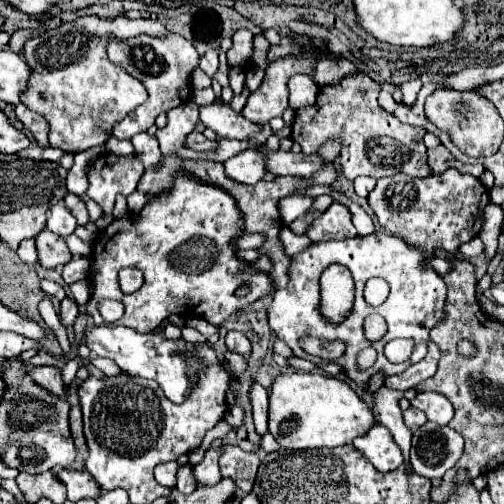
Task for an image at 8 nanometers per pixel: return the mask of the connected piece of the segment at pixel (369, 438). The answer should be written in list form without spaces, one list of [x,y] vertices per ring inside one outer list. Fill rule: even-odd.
[[[373,426],[367,434],[353,440],[353,446],[363,452],[379,472],[391,472],[403,464],[403,454],[385,426]]]

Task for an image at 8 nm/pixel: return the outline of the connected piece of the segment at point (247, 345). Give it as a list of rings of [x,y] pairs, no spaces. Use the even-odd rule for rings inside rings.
[[[227,332],[225,336],[225,344],[231,352],[237,352],[241,356],[249,356],[251,354],[251,342],[247,340],[247,336],[243,332]]]

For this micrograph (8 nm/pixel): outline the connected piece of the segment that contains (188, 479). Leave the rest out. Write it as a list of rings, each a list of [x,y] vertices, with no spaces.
[[[193,464],[181,466],[177,470],[177,490],[181,494],[191,494],[195,488],[197,488],[197,480],[193,476]]]

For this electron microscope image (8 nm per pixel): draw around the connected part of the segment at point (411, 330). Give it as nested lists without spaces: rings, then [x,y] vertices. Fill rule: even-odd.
[[[373,232],[373,234],[367,234],[367,236],[353,236],[353,238],[347,238],[347,240],[341,240],[341,242],[313,242],[309,248],[305,248],[303,252],[299,252],[291,258],[289,272],[287,272],[289,282],[287,282],[285,290],[279,290],[279,292],[273,294],[273,302],[267,308],[269,326],[275,332],[275,336],[279,340],[283,340],[293,350],[293,354],[297,358],[305,358],[305,360],[311,360],[315,364],[321,364],[325,360],[309,356],[299,346],[301,336],[317,336],[317,338],[323,338],[323,340],[343,340],[347,344],[347,350],[335,362],[345,368],[345,374],[347,374],[349,380],[355,380],[355,384],[359,388],[367,390],[369,388],[367,382],[373,374],[381,372],[385,378],[389,378],[393,374],[401,374],[411,364],[423,360],[425,354],[427,354],[427,342],[431,340],[429,338],[431,328],[437,326],[441,320],[445,320],[445,310],[443,310],[445,298],[447,298],[445,282],[433,268],[427,268],[425,260],[427,258],[425,258],[423,252],[419,252],[417,248],[409,246],[407,242],[403,242],[401,238],[397,238],[389,232]],[[331,264],[345,266],[351,272],[351,276],[355,280],[355,288],[357,288],[357,292],[355,292],[355,312],[351,314],[349,320],[345,320],[343,324],[339,324],[335,328],[327,326],[325,320],[319,318],[319,312],[317,312],[319,276]],[[375,276],[383,278],[391,288],[389,298],[379,308],[371,308],[363,300],[363,286],[369,278],[375,278]],[[373,312],[381,314],[385,318],[389,330],[379,342],[371,344],[363,336],[363,320],[365,320],[365,316],[369,316]],[[393,338],[411,338],[415,342],[413,354],[411,354],[409,360],[405,360],[405,364],[393,364],[383,354],[383,346]],[[365,346],[373,346],[379,356],[377,356],[377,362],[373,364],[373,368],[359,372],[357,366],[355,366],[355,358],[357,358],[357,352]]]

